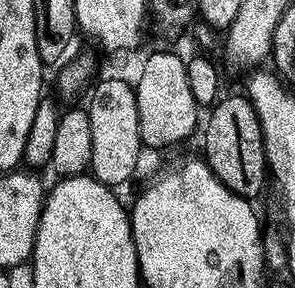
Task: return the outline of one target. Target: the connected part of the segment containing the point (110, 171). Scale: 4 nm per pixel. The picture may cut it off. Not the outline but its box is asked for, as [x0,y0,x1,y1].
[85,77,145,187]

